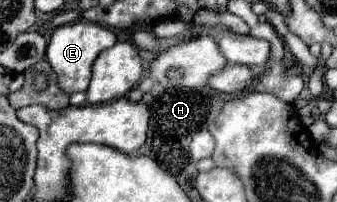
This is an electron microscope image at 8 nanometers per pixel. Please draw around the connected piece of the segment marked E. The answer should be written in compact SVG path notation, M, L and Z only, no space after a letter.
M81 20L81 22L59 26L51 34L51 40L49 40L49 46L47 46L47 60L57 74L59 86L69 94L85 92L87 86L89 86L89 80L91 80L91 66L93 66L95 58L99 56L101 50L111 48L115 42L117 42L115 34L107 28L103 28L101 24Z

